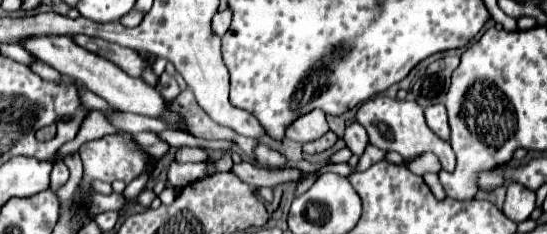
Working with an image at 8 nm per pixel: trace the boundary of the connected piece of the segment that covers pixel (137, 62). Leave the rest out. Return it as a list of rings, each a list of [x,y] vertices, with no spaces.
[[[69,35],[79,47],[91,51],[91,53],[97,53],[105,59],[109,59],[111,63],[115,63],[119,69],[123,69],[127,75],[131,77],[139,77],[145,63],[143,59],[133,51],[133,49],[127,49],[127,47],[121,47],[121,45],[115,45],[115,43],[109,43],[109,41],[103,41],[103,39],[93,39],[93,37],[87,37],[87,35]]]

